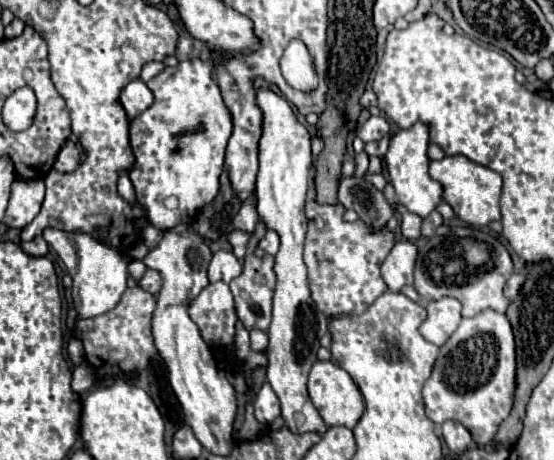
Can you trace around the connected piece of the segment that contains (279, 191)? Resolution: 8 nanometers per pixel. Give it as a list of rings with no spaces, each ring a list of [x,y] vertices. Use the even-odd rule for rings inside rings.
[[[257,88],[255,102],[263,114],[263,132],[259,140],[259,174],[257,174],[257,214],[281,238],[281,248],[275,256],[277,288],[273,296],[273,320],[269,334],[269,366],[267,382],[281,402],[281,418],[293,434],[317,432],[325,434],[327,424],[315,410],[307,394],[307,376],[317,362],[319,340],[327,332],[325,314],[317,312],[311,300],[307,268],[303,262],[303,240],[307,232],[305,198],[309,176],[313,172],[311,136],[297,120],[289,102],[269,88]]]

